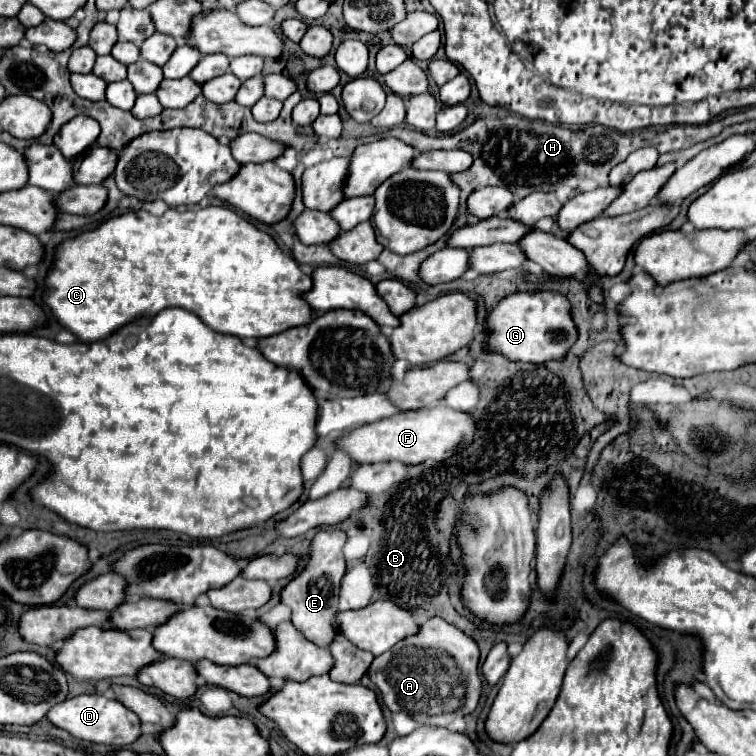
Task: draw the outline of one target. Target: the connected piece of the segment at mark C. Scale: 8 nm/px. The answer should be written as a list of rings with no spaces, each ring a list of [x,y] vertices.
[[[223,205],[197,211],[167,209],[163,215],[139,209],[113,217],[91,233],[67,239],[55,253],[55,265],[45,285],[47,291],[43,299],[51,313],[81,341],[107,339],[121,327],[149,321],[167,307],[187,309],[213,331],[241,339],[271,337],[313,319],[313,309],[301,299],[301,295],[313,287],[311,277],[299,269],[293,257],[279,249],[269,233],[257,229],[249,219]]]

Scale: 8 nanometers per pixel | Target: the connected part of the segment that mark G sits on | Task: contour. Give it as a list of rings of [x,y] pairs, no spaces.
[[[557,291],[513,293],[501,299],[497,309],[487,317],[489,349],[503,353],[515,361],[547,363],[551,359],[565,359],[577,341],[577,325],[571,319],[571,303]]]

